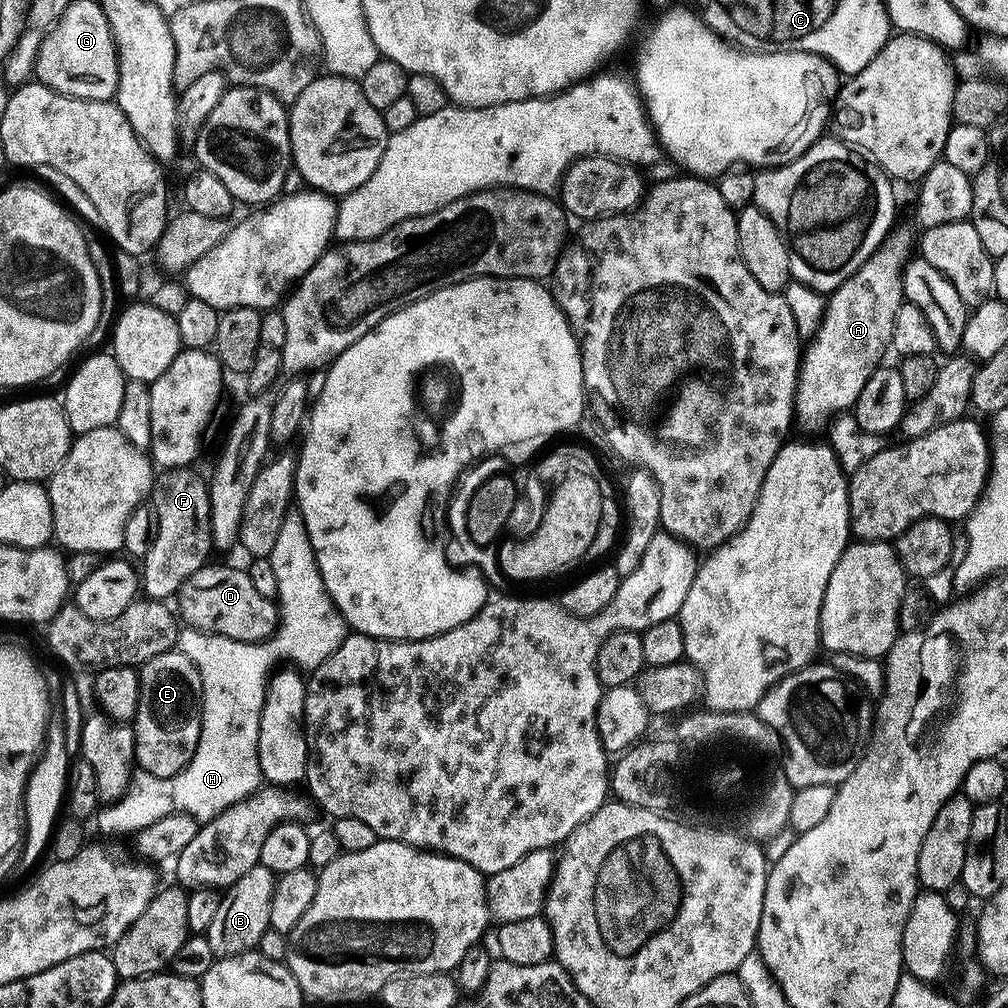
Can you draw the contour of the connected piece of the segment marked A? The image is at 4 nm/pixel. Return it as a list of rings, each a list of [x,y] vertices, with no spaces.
[[[893,227],[874,254],[827,297],[820,325],[802,352],[794,411],[797,425],[820,428],[835,412],[851,409],[870,374],[881,367],[880,359],[892,343],[894,318],[906,303],[904,267],[914,256],[914,232],[912,236],[910,229],[900,227]]]

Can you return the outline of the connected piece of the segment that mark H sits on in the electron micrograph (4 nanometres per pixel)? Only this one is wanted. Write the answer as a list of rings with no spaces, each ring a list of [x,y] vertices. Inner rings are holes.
[[[289,510],[282,518],[282,530],[278,530],[270,559],[278,577],[280,625],[276,627],[275,634],[268,640],[251,644],[225,636],[212,636],[187,626],[179,629],[176,648],[186,654],[190,662],[194,662],[202,678],[204,713],[198,746],[192,761],[178,774],[165,780],[149,772],[133,771],[122,798],[113,804],[103,805],[94,817],[96,828],[102,835],[131,837],[158,822],[158,818],[166,818],[166,814],[175,812],[190,814],[201,822],[213,820],[222,814],[222,810],[245,800],[261,787],[256,747],[260,711],[270,673],[281,662],[300,670],[318,667],[338,650],[338,646],[342,646],[344,637],[350,632],[348,623],[326,590],[326,582],[322,582],[322,574],[314,558],[314,546],[310,546],[310,534],[306,534],[306,522],[299,510]]]

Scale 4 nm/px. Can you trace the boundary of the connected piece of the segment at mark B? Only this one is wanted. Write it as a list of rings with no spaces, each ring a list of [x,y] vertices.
[[[255,864],[238,882],[234,882],[220,897],[218,914],[214,914],[214,922],[210,922],[206,933],[210,942],[210,950],[214,950],[217,958],[240,956],[244,952],[259,949],[262,934],[266,934],[270,922],[270,898],[274,894],[276,873],[266,870],[266,866]]]

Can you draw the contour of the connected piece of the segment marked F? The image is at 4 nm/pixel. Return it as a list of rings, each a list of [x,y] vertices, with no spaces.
[[[191,467],[169,468],[161,471],[152,485],[150,503],[158,514],[158,534],[150,550],[146,550],[146,554],[142,557],[142,571],[140,572],[142,592],[147,599],[167,601],[168,596],[175,597],[180,587],[186,582],[186,578],[190,578],[190,574],[194,574],[194,570],[198,570],[203,564],[209,563],[211,556],[208,555],[213,555],[208,486],[205,477],[202,478],[192,471]]]

